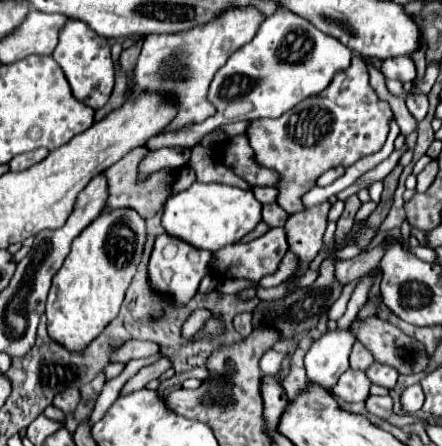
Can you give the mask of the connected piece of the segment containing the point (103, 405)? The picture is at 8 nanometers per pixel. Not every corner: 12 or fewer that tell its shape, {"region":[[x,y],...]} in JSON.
{"region":[[163,354],[131,360],[125,370],[107,382],[89,417],[91,426],[117,400],[123,384],[143,366],[157,362]]}

